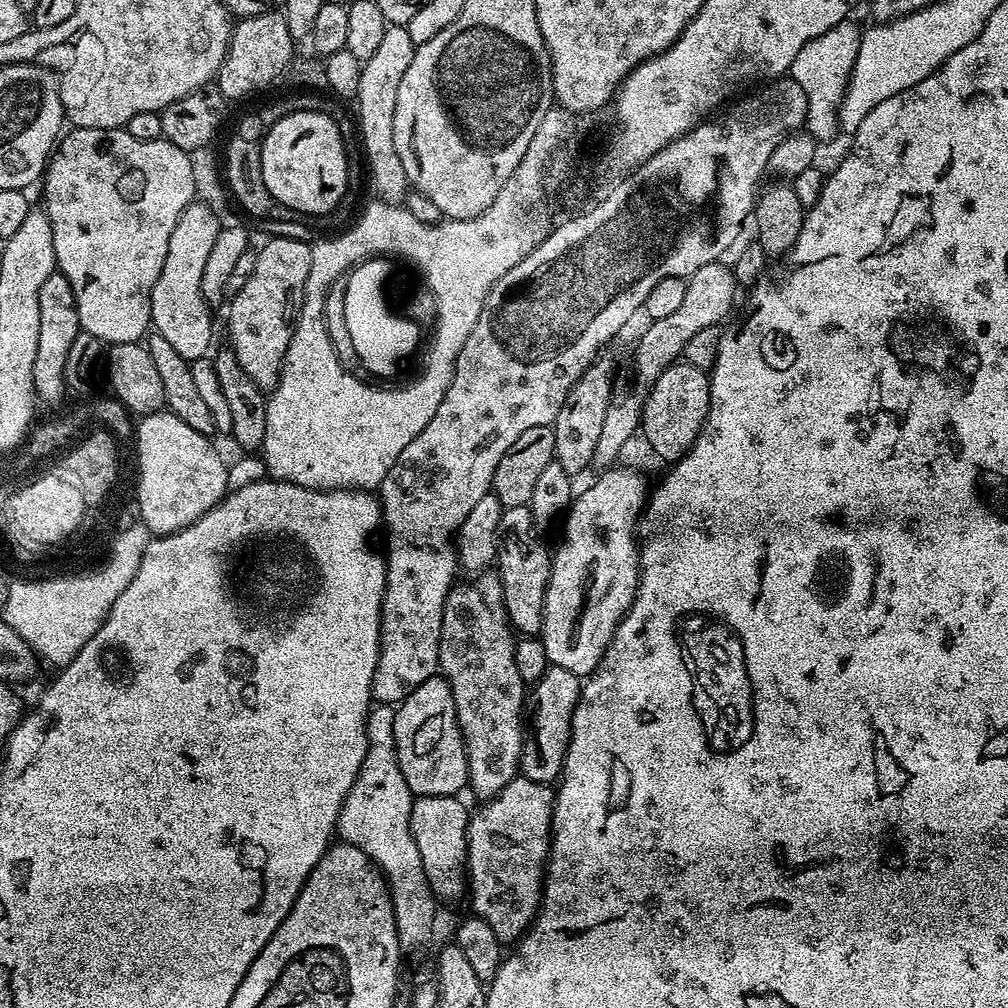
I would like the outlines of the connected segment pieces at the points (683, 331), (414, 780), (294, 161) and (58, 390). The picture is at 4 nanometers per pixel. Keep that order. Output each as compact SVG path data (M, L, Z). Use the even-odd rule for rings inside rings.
M724 262L707 264L698 269L693 276L687 277L686 295L682 306L670 314L670 318L658 318L651 321L648 329L640 336L636 344L636 353L632 356L632 368L636 371L636 392L632 392L624 401L613 403L609 407L606 418L602 422L600 448L620 448L632 435L637 435L642 424L644 399L648 397L648 390L654 386L658 377L670 365L677 363L684 355L684 348L694 334L707 327L714 327L721 323L723 316L732 308L732 299L738 292L738 285L733 276L733 269Z
M437 674L426 678L422 686L418 686L400 701L394 718L394 746L402 778L406 778L406 786L410 786L413 797L454 796L465 791L468 783L468 759L454 710L452 691L443 675Z
M301 110L300 112L288 112L282 118L271 121L267 125L268 133L265 134L264 140L259 141L260 161L262 162L262 182L266 182L266 190L270 190L273 201L284 208L293 208L293 213L303 214L305 217L324 216L327 212L332 212L340 204L340 199L346 196L348 192L348 153L349 149L344 148L344 136L340 133L340 128L336 125L336 120L332 116L327 116L324 110Z
M59 270L52 272L46 282L42 282L42 290L38 290L38 354L34 357L34 390L43 403L45 400L48 404L56 404L66 393L66 358L81 330L74 290Z

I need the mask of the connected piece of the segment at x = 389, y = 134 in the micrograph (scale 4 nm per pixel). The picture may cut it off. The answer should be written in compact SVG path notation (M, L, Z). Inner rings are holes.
M389 25L374 56L363 63L359 92L355 97L358 103L360 134L364 144L362 152L366 159L366 168L369 173L372 171L372 184L376 187L375 195L389 202L403 201L410 191L406 170L402 170L402 158L398 158L398 150L394 145L393 120L399 83L402 82L402 75L410 66L414 52L415 45L410 40L407 27Z

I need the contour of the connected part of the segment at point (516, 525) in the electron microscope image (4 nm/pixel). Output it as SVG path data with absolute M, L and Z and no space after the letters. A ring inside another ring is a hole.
M529 506L504 509L502 528L504 533L495 567L502 586L508 623L521 637L536 638L541 635L544 626L544 595L552 573L553 553L535 532L538 524L532 519L532 509Z

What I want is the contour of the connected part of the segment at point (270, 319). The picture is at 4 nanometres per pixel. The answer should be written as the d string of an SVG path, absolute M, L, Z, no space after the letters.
M268 238L264 249L256 252L254 274L240 292L231 297L228 308L230 351L238 358L242 370L258 387L271 390L280 380L280 368L290 346L292 329L300 317L300 307L306 290L306 274L310 274L312 244L294 238Z

